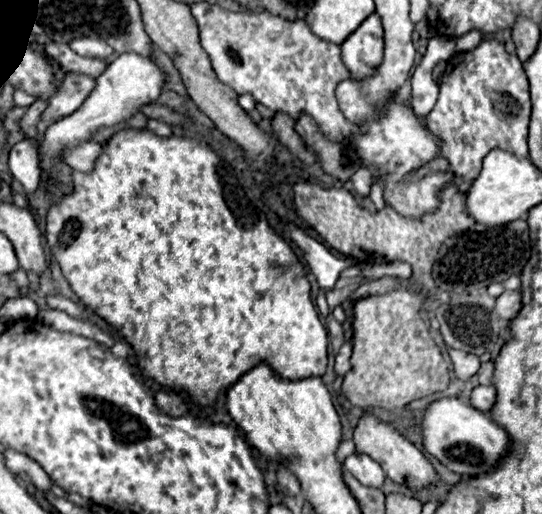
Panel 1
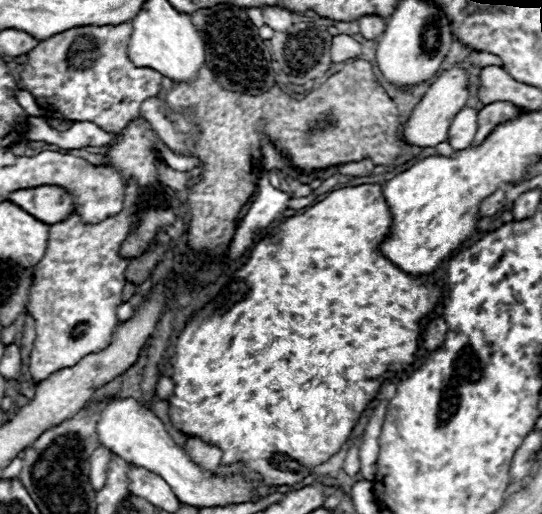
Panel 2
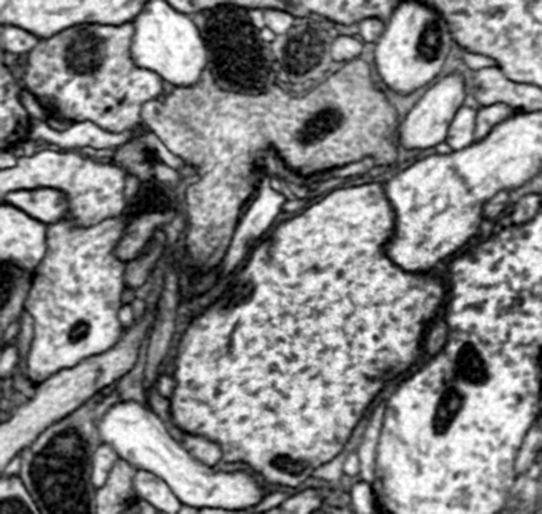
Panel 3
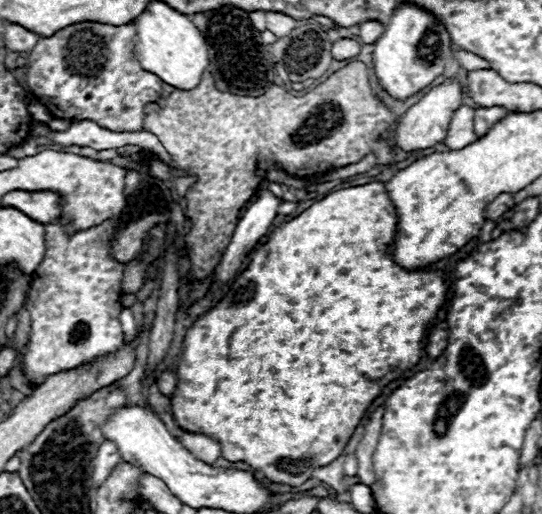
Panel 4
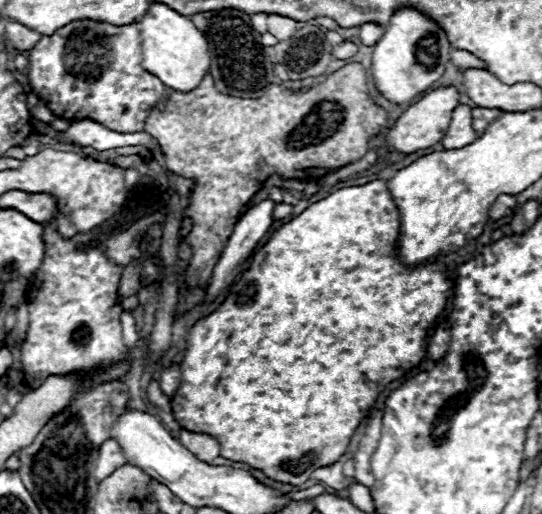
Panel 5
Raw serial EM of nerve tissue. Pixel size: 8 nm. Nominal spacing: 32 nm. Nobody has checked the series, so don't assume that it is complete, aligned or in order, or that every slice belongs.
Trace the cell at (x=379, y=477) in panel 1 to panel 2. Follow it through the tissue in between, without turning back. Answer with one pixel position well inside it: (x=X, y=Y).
(x=462, y=130)

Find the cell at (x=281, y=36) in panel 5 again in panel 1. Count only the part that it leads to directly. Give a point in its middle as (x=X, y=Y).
(x=506, y=306)

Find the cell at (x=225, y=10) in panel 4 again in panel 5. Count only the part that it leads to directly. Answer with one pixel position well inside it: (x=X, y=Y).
(x=240, y=66)

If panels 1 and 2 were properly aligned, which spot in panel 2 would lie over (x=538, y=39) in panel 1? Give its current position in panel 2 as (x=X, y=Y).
(x=10, y=32)

